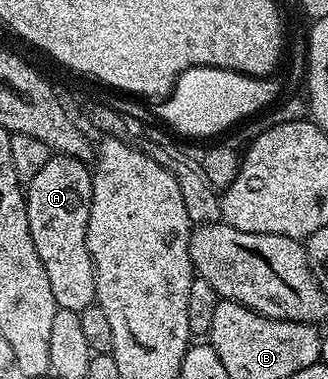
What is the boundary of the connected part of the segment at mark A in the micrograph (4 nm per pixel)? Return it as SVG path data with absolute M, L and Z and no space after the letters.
M54 154L44 164L44 168L28 181L24 193L26 211L28 212L28 228L32 232L32 244L44 264L44 272L48 272L48 284L52 284L52 296L60 310L76 310L95 305L96 276L94 261L88 252L88 216L92 200L92 170L81 158L73 158L67 154Z

